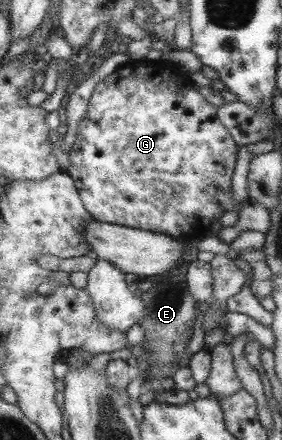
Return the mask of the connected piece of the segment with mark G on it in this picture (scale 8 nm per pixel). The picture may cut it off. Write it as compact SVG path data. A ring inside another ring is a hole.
M153 61L145 69L139 63L123 65L95 84L85 115L77 123L66 173L73 179L79 199L93 220L173 238L194 235L197 239L225 211L240 206L231 198L230 188L238 146L215 117L215 106L199 94L193 83L165 83L157 85L157 89L139 89L143 73L149 75L149 81L155 79L156 63Z

